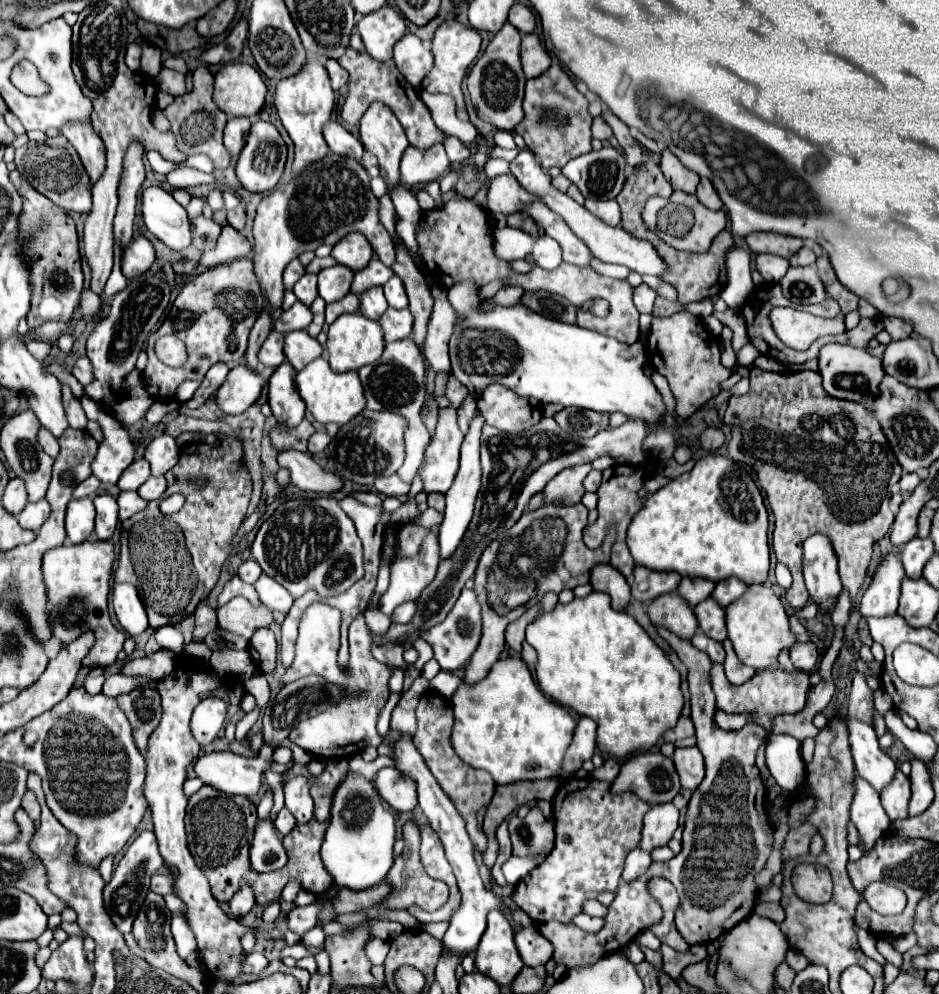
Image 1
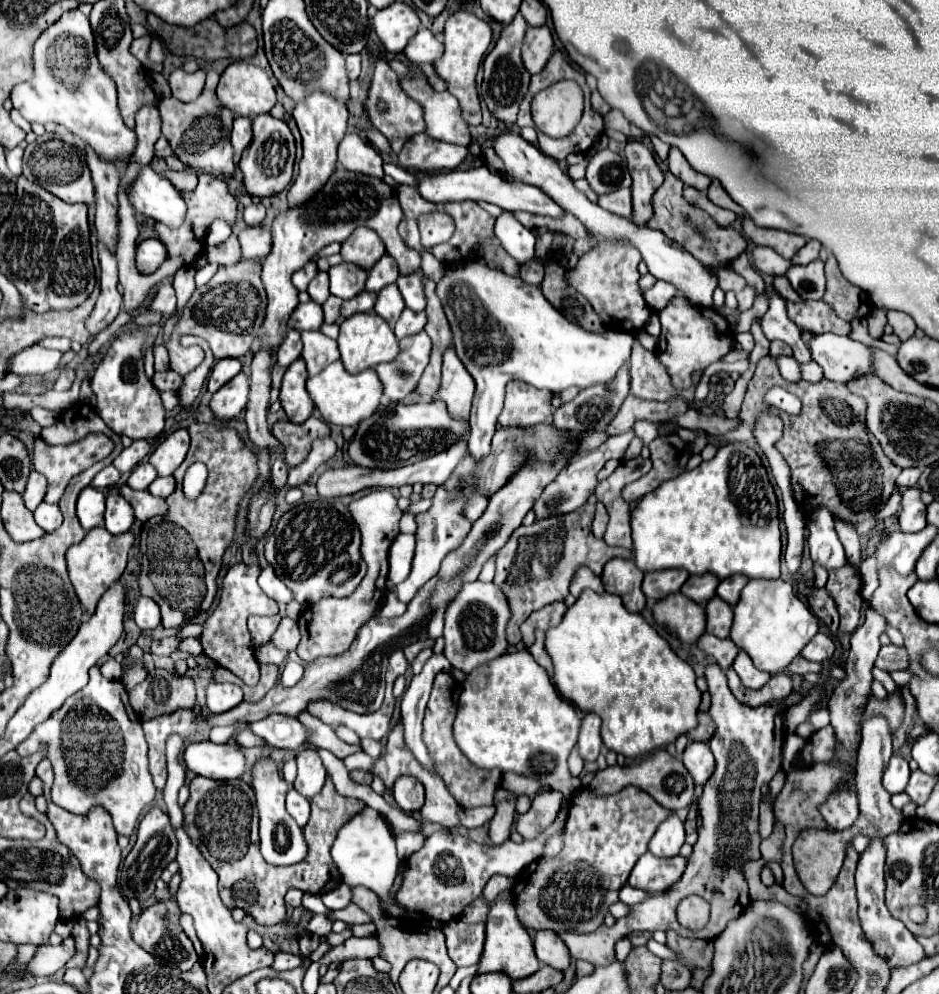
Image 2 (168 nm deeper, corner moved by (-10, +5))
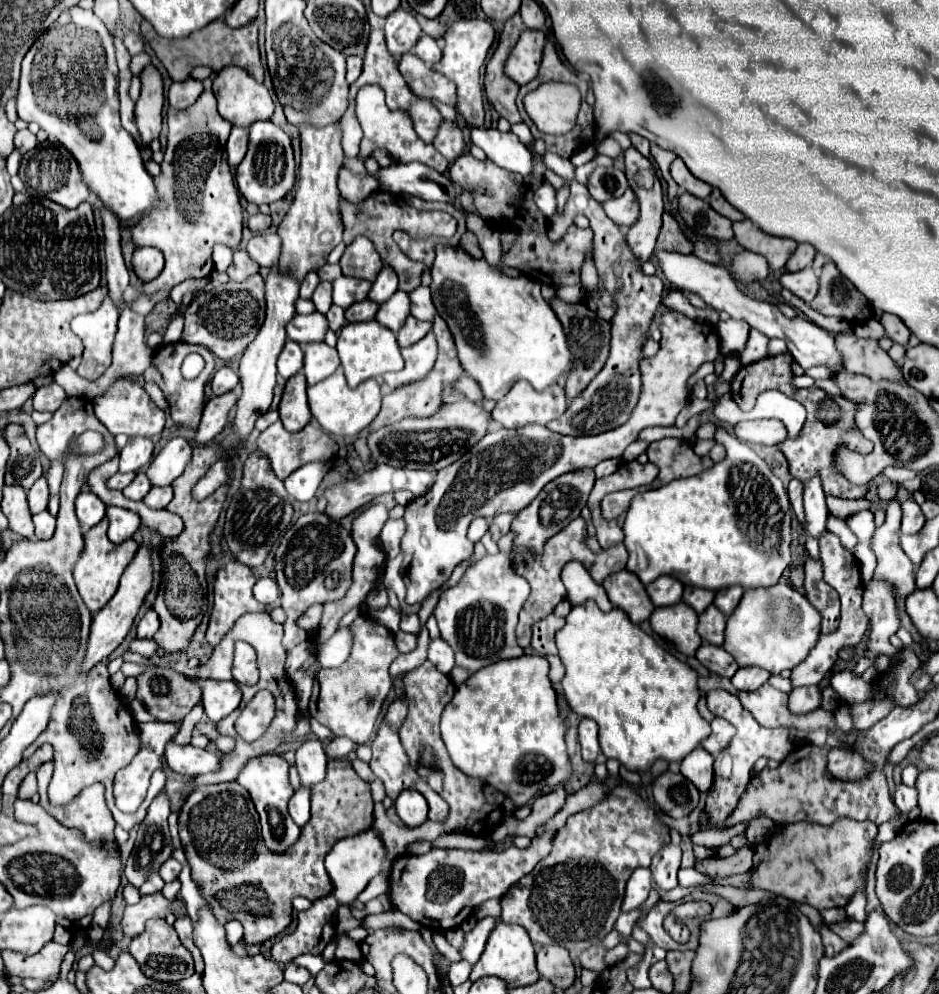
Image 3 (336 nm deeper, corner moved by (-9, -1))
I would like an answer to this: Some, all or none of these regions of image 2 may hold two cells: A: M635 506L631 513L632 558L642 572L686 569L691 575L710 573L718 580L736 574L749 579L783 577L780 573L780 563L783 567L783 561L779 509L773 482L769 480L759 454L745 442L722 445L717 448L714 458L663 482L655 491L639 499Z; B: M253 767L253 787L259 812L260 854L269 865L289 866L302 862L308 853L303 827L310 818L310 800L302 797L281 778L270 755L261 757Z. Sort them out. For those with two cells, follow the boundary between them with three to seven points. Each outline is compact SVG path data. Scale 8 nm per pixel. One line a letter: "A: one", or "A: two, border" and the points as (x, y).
A: one
B: two, border (291, 787), (286, 792), (284, 808), (302, 828)

